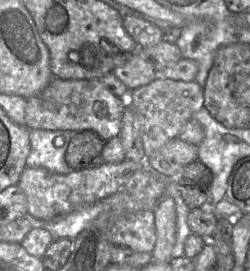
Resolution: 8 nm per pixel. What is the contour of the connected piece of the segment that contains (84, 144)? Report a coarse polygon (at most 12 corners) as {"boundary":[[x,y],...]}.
{"boundary":[[92,131],[75,132],[64,159],[71,171],[89,168],[105,141]]}

